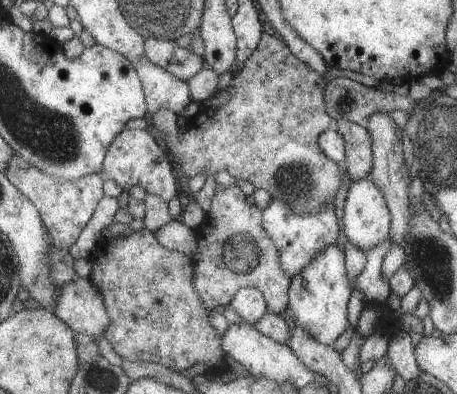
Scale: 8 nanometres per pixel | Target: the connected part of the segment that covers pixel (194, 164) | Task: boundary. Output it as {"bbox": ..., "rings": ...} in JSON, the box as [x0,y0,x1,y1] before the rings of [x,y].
{"bbox":[148,32,343,215],"rings":[[[262,32],[256,49],[230,81],[230,99],[222,107],[207,108],[204,113],[195,114],[190,122],[186,122],[184,133],[178,131],[181,119],[166,109],[158,109],[148,117],[148,123],[152,123],[160,133],[170,160],[180,166],[186,179],[198,174],[214,176],[218,171],[226,171],[236,179],[251,183],[254,190],[264,189],[272,199],[290,207],[292,213],[312,215],[326,203],[334,201],[343,173],[341,165],[328,159],[316,143],[322,131],[333,128],[333,119],[326,113],[322,95],[326,83],[306,63],[296,59],[280,37]]]}

